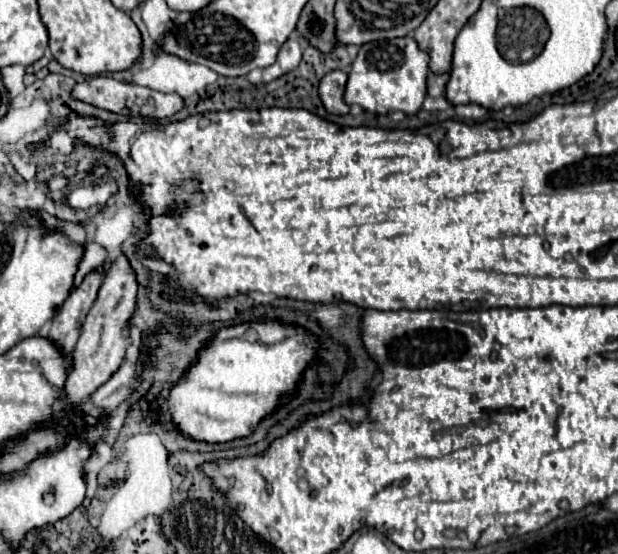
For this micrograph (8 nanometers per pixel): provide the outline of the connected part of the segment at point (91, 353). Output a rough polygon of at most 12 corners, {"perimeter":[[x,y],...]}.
{"perimeter":[[120,254],[72,352],[68,404],[94,394],[132,344],[136,272]]}

